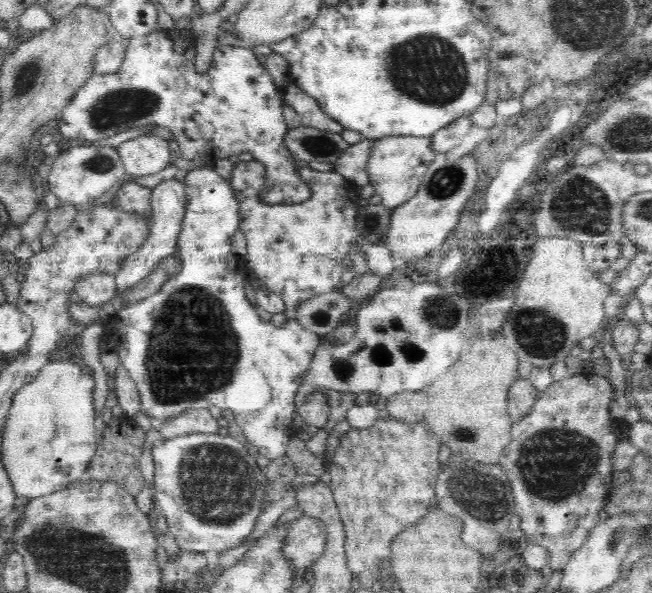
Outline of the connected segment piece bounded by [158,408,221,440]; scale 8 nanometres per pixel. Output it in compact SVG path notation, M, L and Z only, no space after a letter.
M200 408L200 410L188 410L182 412L180 416L163 422L162 427L158 432L163 439L170 440L177 436L189 435L195 432L206 432L206 434L214 434L218 432L218 422L210 416L208 409Z

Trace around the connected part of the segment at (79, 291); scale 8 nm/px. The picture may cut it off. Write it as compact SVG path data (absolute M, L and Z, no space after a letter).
M88 274L76 282L74 292L82 303L89 306L100 306L109 302L117 294L115 276L111 274Z

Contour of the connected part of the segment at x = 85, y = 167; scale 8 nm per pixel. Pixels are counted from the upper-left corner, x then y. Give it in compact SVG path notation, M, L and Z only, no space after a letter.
M75 146L63 150L54 160L48 176L49 190L60 201L74 205L92 203L108 192L125 174L117 148L110 146Z

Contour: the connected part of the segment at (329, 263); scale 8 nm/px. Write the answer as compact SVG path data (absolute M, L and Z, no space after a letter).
M239 161L234 164L230 174L230 184L234 189L236 200L239 201L239 231L244 233L247 242L247 252L244 255L248 267L254 270L254 274L260 284L267 290L274 292L284 300L286 309L296 310L302 302L312 300L320 294L337 291L341 289L340 282L343 275L345 258L349 258L354 248L364 252L368 261L368 270L372 275L385 279L394 270L394 258L384 244L377 245L364 239L356 229L355 216L357 215L357 204L360 187L352 181L340 176L337 172L321 172L310 167L299 168L297 173L308 185L311 196L308 200L294 204L268 204L260 199L260 192L266 180L266 167L264 164L253 161Z

